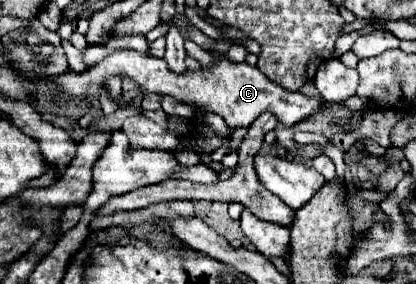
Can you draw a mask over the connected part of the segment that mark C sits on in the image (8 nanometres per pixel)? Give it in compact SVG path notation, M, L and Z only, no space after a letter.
M113 52L113 54L105 56L103 60L99 60L97 64L93 64L83 74L65 72L65 74L57 76L57 84L63 82L63 88L67 88L67 92L71 92L71 96L83 96L85 100L95 100L101 94L107 94L105 80L111 74L131 76L143 88L143 94L151 94L151 92L169 94L183 104L219 114L227 122L229 136L237 128L251 126L251 122L263 112L271 112L279 124L283 124L285 128L291 128L297 122L303 122L305 118L313 116L321 106L325 106L325 100L321 96L307 98L299 90L289 92L283 86L271 82L267 76L263 76L259 68L249 66L245 62L231 64L223 58L217 58L215 66L209 70L201 68L201 72L187 70L187 74L175 74L167 68L167 62L163 58L153 58L149 54L139 54L139 52Z

